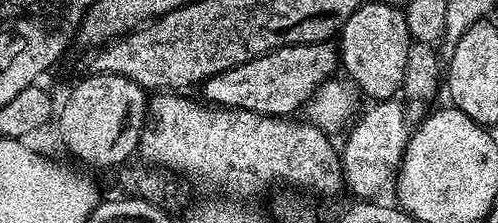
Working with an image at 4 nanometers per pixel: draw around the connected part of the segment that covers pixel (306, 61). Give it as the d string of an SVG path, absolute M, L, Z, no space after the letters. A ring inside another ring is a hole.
M315 41L312 45L283 45L280 49L270 49L251 61L241 63L237 67L227 69L216 77L208 77L202 82L201 94L204 102L225 109L244 109L259 113L263 117L287 117L293 115L306 104L308 98L326 81L332 80L337 73L337 49L334 44L325 41Z

